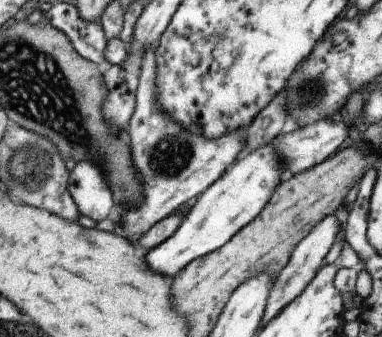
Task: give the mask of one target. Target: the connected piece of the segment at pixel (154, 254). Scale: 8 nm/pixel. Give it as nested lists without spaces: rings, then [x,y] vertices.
[[[266,143],[246,157],[240,157],[230,166],[210,189],[201,195],[182,227],[160,247],[152,250],[146,257],[154,271],[176,278],[189,265],[213,253],[244,226],[261,214],[273,197],[274,189],[285,177],[282,161],[276,159],[276,145]]]

